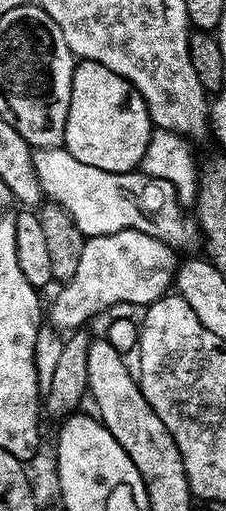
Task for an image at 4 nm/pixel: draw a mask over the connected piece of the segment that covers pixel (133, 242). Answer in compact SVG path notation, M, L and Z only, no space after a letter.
M125 230L87 238L76 276L64 283L51 306L49 303L49 325L59 332L73 332L83 329L93 314L109 306L122 306L125 302L139 308L150 306L175 285L179 265L179 255L173 248L144 232Z

